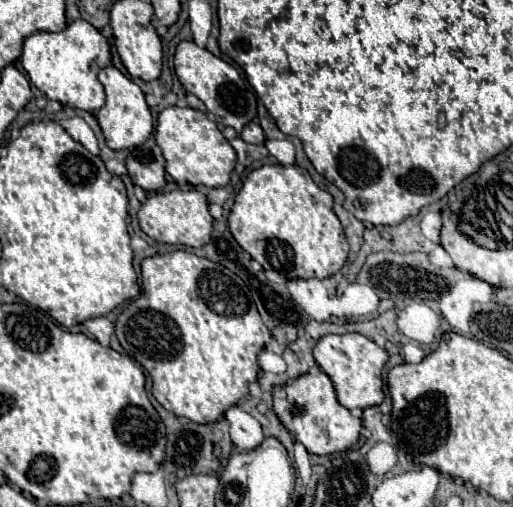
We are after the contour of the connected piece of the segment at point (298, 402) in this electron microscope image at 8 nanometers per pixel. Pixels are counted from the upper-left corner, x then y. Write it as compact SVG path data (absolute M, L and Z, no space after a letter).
M324 371L302 375L282 387L274 387L274 411L286 429L300 441L308 453L314 455L330 455L352 447L362 429L362 419L352 415L346 407L342 407L336 399L334 385Z

